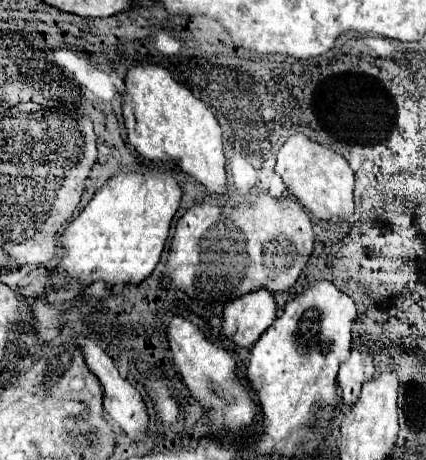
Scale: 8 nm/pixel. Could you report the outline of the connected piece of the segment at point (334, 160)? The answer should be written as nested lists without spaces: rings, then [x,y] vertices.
[[[295,132],[277,152],[277,172],[283,178],[287,192],[293,194],[309,212],[321,220],[345,220],[353,214],[353,186],[355,174],[349,162],[331,148],[313,142],[309,136]]]

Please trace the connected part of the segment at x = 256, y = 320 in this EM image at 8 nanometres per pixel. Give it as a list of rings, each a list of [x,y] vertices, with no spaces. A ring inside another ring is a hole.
[[[265,288],[231,300],[223,312],[223,334],[237,346],[251,348],[277,318],[275,296]]]

